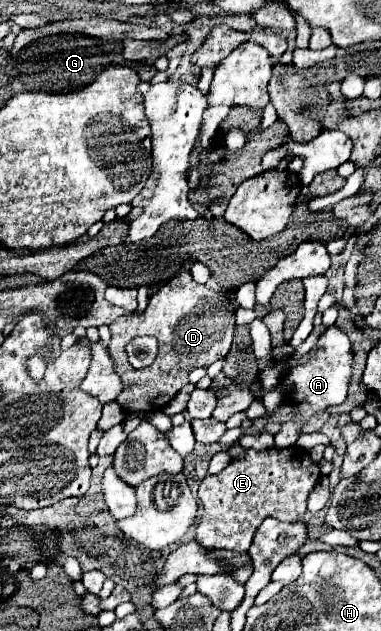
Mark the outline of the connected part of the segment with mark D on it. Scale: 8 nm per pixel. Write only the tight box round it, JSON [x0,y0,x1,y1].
[110,272,234,412]

